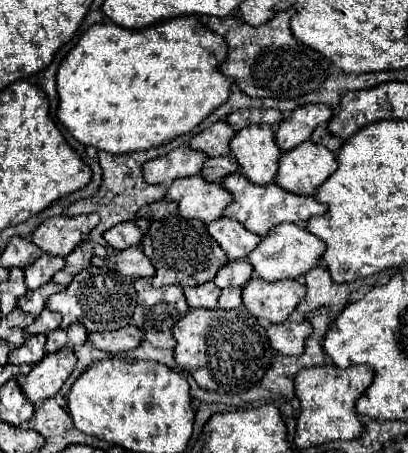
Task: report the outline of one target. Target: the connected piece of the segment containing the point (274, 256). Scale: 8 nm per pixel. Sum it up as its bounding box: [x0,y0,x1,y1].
[247,224,325,280]

